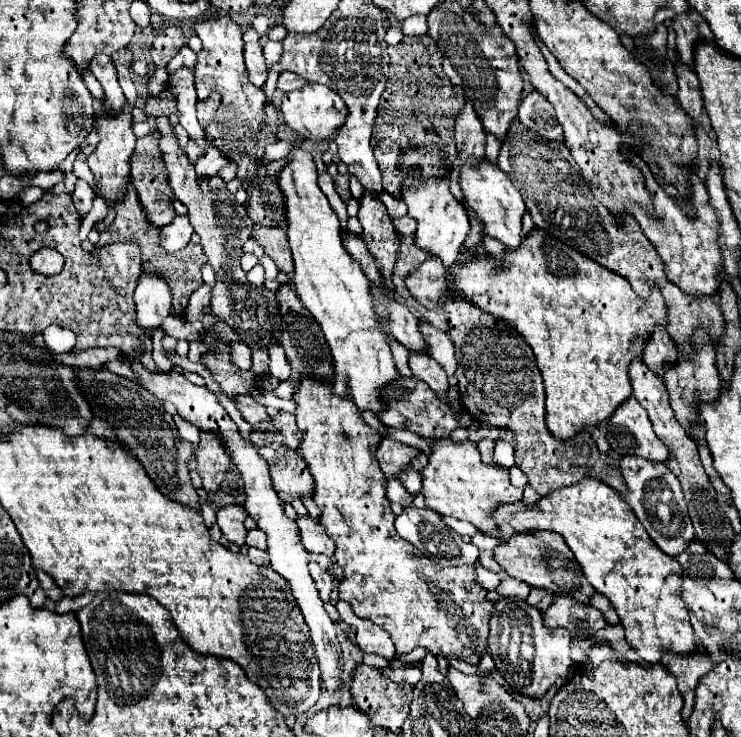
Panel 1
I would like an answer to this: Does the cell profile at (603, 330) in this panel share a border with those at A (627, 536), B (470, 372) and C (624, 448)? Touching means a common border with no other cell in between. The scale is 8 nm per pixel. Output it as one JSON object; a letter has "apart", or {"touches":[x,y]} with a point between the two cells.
{"A":"apart","B":{"touches":[533,355]},"C":{"touches":[617,407]}}

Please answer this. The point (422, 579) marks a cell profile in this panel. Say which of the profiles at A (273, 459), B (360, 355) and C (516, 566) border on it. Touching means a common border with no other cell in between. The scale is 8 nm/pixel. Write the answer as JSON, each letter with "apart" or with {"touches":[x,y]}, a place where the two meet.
{"A":{"touches":[307,469]},"B":{"touches":[353,402]},"C":"apart"}

